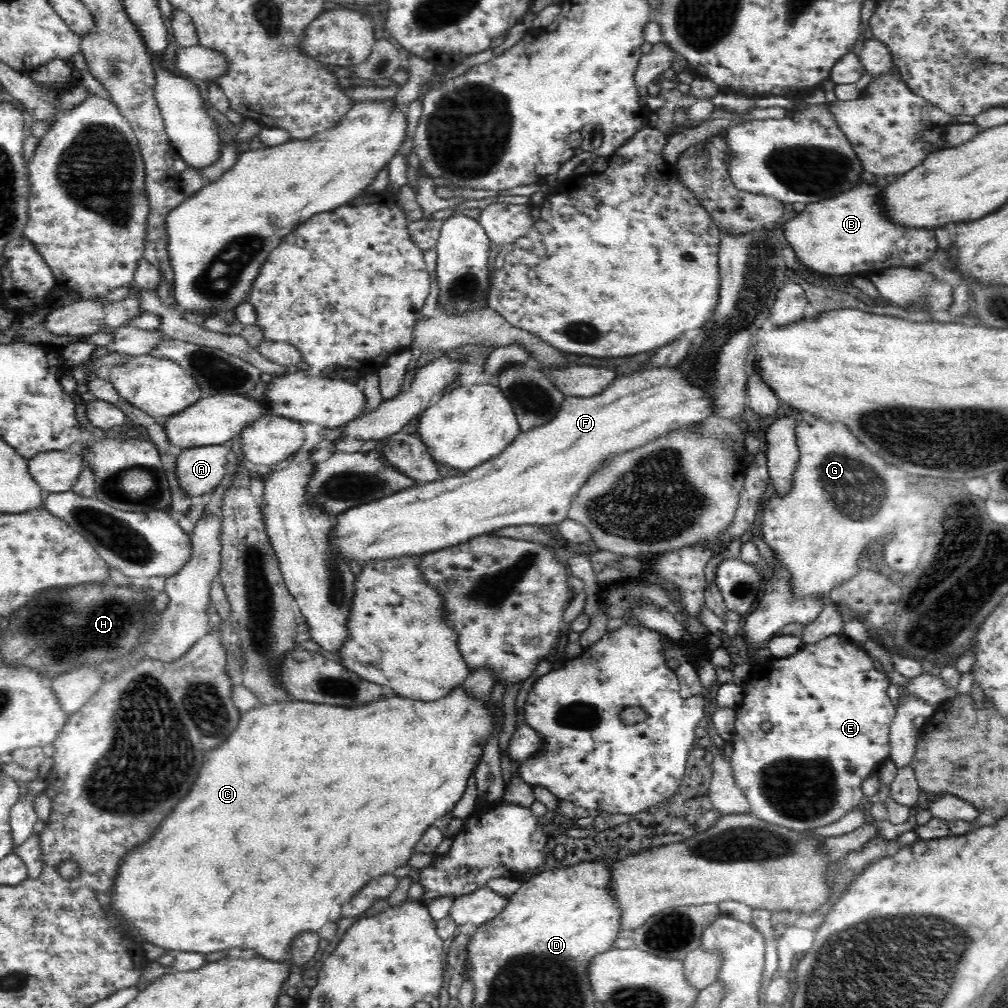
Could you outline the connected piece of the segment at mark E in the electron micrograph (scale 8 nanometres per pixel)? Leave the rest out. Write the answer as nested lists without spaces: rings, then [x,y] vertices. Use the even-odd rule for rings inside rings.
[[[830,635],[815,644],[804,644],[801,650],[786,657],[765,657],[758,665],[752,666],[750,676],[744,681],[739,691],[743,695],[742,702],[735,708],[736,724],[732,740],[733,752],[729,758],[736,785],[744,791],[748,799],[749,812],[754,816],[791,831],[805,832],[813,828],[828,826],[840,820],[847,812],[862,804],[865,794],[862,791],[864,780],[878,773],[881,765],[889,758],[890,725],[897,710],[886,695],[891,680],[884,671],[878,672],[874,660],[860,645],[849,642],[841,635]],[[769,723],[771,729],[764,731],[762,724]]]

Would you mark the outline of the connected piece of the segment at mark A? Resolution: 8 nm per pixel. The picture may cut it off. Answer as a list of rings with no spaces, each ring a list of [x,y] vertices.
[[[227,444],[178,451],[176,474],[188,497],[197,501],[220,484],[227,473],[228,454],[230,454],[230,448]]]

